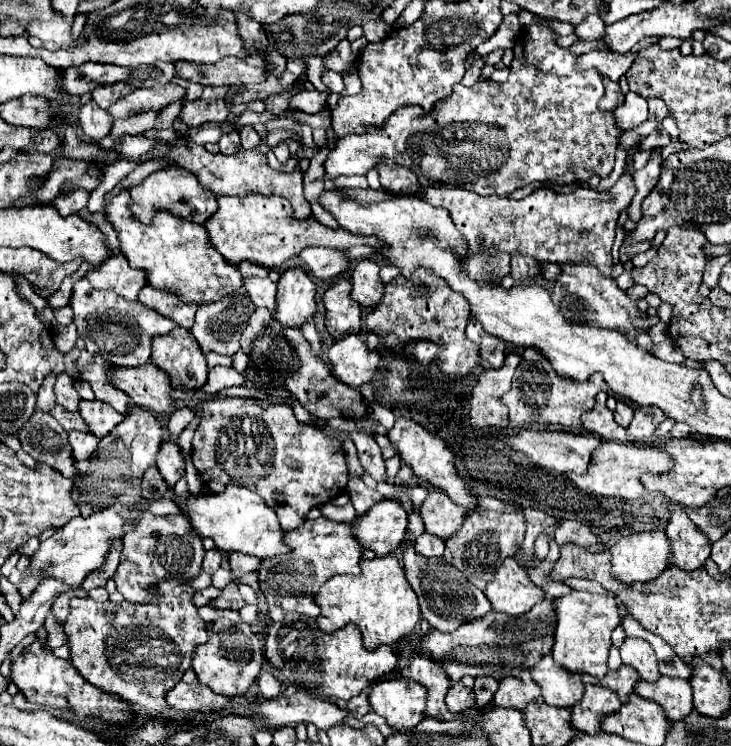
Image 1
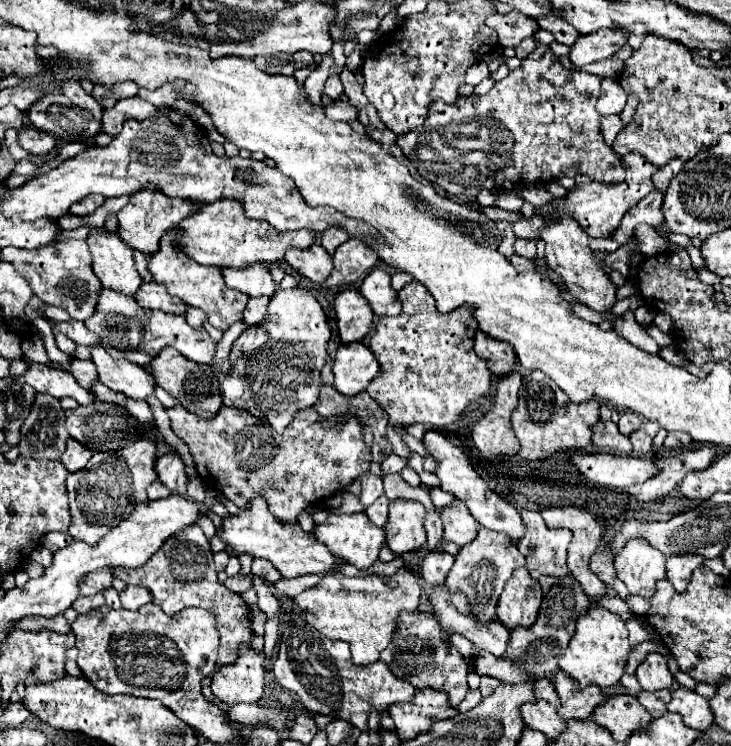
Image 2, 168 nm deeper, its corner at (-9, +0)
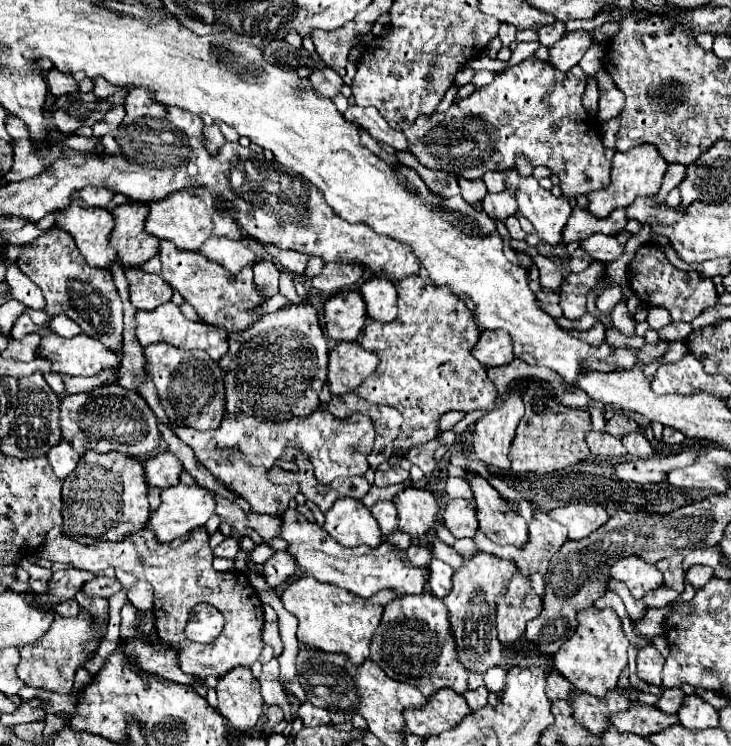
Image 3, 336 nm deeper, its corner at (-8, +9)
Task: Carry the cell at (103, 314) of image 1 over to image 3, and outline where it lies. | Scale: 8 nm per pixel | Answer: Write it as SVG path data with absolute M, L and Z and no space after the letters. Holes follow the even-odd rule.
M163 305L157 307L155 311L137 311L137 337L143 347L153 345L153 343L169 343L179 349L203 349L207 351L215 361L219 361L227 353L227 333L219 331L219 327L211 327L207 323L197 323L189 321L177 305Z

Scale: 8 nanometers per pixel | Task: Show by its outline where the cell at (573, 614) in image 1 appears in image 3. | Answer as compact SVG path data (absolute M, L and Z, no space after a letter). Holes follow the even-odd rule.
M589 607L579 611L579 627L575 635L563 643L553 657L555 669L577 689L603 699L603 695L617 687L619 673L627 667L629 641L623 633L621 621L613 609Z

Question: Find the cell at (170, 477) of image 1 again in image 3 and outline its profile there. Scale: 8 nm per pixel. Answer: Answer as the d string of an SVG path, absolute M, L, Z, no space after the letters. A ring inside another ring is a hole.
M169 451L157 453L145 461L145 479L147 479L147 485L151 485L151 487L167 489L167 487L179 483L181 471L183 471L181 461Z

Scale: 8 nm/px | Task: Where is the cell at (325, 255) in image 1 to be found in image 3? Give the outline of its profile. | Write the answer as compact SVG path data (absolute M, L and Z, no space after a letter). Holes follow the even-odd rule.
M267 247L267 253L287 271L295 273L295 275L303 275L309 257L299 253L299 251L279 251L279 247Z

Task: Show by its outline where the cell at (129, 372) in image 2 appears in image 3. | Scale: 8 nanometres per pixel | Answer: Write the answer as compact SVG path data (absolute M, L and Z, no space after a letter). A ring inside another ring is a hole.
M49 333L41 339L35 357L49 359L51 369L61 375L99 375L105 369L117 373L119 365L119 355L111 355L103 343L89 335L65 339Z

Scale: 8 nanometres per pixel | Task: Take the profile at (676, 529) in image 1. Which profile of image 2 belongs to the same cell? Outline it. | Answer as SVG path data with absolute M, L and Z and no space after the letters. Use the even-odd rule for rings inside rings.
M672 554L668 556L666 560L666 578L674 584L674 588L678 592L684 592L690 578L692 578L692 572L704 564L704 556L698 556L698 554Z

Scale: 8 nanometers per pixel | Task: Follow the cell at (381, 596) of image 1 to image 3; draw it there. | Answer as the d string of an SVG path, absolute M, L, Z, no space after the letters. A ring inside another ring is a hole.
M301 577L293 581L281 595L285 609L299 619L297 639L301 645L325 653L345 653L355 665L361 665L369 657L371 637L379 627L385 605L393 599L393 591L379 591L379 595L373 595L371 599L361 599L351 591L319 583L315 577Z

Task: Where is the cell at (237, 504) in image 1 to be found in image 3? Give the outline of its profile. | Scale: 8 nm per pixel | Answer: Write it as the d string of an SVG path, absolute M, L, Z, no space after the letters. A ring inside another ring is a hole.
M289 509L283 513L283 539L289 543L289 553L297 559L299 567L313 575L321 583L331 583L341 589L347 589L363 599L369 599L377 591L391 589L397 593L397 597L403 595L419 595L425 591L425 585L429 581L429 569L417 567L407 559L407 553L401 549L395 549L391 543L383 541L379 547L355 547L347 549L339 545L323 527L317 523L309 523L299 511Z

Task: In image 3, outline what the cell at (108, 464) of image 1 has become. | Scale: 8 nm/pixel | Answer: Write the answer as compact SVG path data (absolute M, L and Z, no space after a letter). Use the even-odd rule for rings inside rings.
M87 451L77 469L63 481L63 535L83 545L97 541L121 541L141 529L149 521L147 481L143 479L143 465L125 455Z

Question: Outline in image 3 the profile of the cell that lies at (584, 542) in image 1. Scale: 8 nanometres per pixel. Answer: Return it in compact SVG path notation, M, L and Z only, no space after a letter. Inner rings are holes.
M609 579L609 589L613 589L623 599L623 603L627 607L627 613L633 621L641 621L645 617L645 611L647 611L645 607L647 605L643 603L643 599L633 599L631 593L627 591L627 587L623 587L623 583L615 583L613 579Z

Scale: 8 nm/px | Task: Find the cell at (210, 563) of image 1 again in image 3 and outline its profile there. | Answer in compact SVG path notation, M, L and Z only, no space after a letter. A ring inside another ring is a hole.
M232 536L227 537L219 547L215 547L215 557L235 557L240 549L239 541Z

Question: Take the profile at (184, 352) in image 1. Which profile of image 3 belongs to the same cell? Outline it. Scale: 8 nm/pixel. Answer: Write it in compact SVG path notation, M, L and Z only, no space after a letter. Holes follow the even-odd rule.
M167 343L151 345L143 349L145 371L155 383L157 397L165 409L171 425L191 427L197 431L219 429L225 415L225 389L223 389L223 371L219 365L201 351L179 351Z

